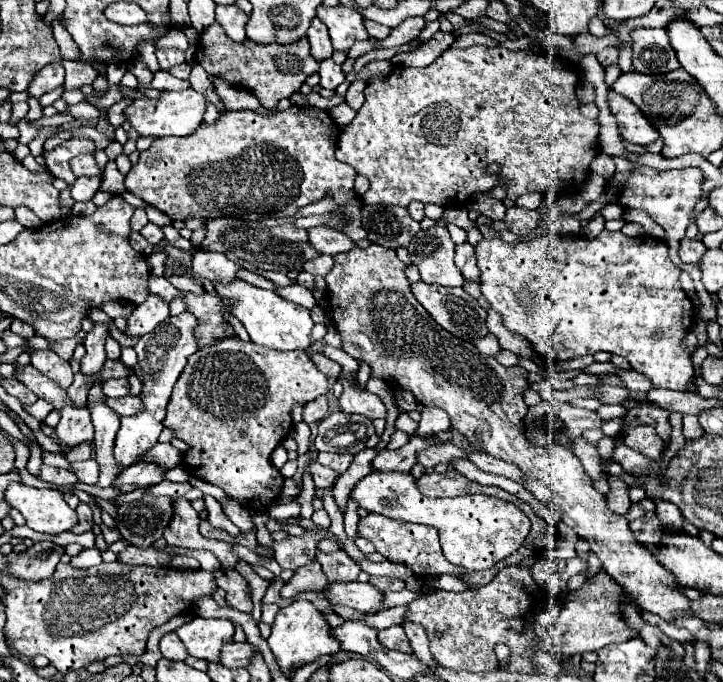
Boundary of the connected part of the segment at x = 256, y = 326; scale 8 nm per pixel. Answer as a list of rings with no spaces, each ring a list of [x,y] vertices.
[[[231,281],[229,285],[215,285],[215,291],[223,297],[223,299],[235,299],[231,301],[231,309],[233,315],[243,323],[243,327],[247,329],[249,337],[253,343],[269,347],[269,349],[277,349],[277,351],[289,351],[289,349],[303,349],[303,351],[311,351],[311,329],[313,329],[313,319],[309,309],[295,305],[283,297],[279,297],[275,291],[265,291],[259,287],[253,287],[245,281]]]

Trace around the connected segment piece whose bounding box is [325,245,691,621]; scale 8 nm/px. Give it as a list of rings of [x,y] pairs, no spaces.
[[[369,245],[367,249],[353,247],[351,251],[339,253],[333,259],[335,259],[335,265],[325,276],[328,303],[331,305],[329,313],[343,337],[345,353],[349,353],[355,359],[367,361],[373,369],[373,377],[379,377],[385,381],[393,379],[397,381],[397,387],[409,389],[425,407],[439,407],[447,411],[451,419],[451,427],[463,433],[475,445],[479,445],[487,455],[517,465],[523,473],[525,489],[537,501],[541,501],[541,505],[561,511],[563,513],[561,519],[571,529],[575,529],[577,537],[589,543],[597,543],[597,547],[591,551],[599,557],[605,573],[611,579],[615,579],[629,593],[629,597],[637,601],[641,609],[661,615],[667,621],[673,619],[671,617],[673,611],[691,611],[689,607],[691,601],[677,589],[675,577],[657,563],[651,551],[635,543],[627,519],[607,509],[605,497],[593,489],[591,477],[583,471],[583,465],[573,455],[573,451],[557,445],[545,445],[545,447],[531,445],[523,425],[525,411],[529,409],[523,401],[523,391],[529,387],[527,371],[523,367],[519,365],[503,367],[495,357],[487,357],[479,353],[473,343],[461,341],[455,335],[441,329],[429,317],[429,313],[421,307],[421,303],[413,297],[411,283],[405,277],[407,267],[397,259],[393,251],[379,245]]]

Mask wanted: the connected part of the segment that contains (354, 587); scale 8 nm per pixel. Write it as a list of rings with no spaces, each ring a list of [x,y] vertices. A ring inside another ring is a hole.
[[[329,583],[325,587],[325,597],[329,601],[329,605],[347,605],[353,607],[357,611],[381,611],[383,609],[383,593],[377,591],[377,587],[373,587],[371,583]]]

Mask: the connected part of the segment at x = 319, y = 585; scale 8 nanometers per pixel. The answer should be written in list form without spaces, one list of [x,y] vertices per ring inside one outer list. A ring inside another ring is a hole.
[[[317,561],[307,563],[305,567],[297,569],[293,579],[283,585],[281,597],[295,597],[301,591],[321,591],[327,585],[327,577]]]

